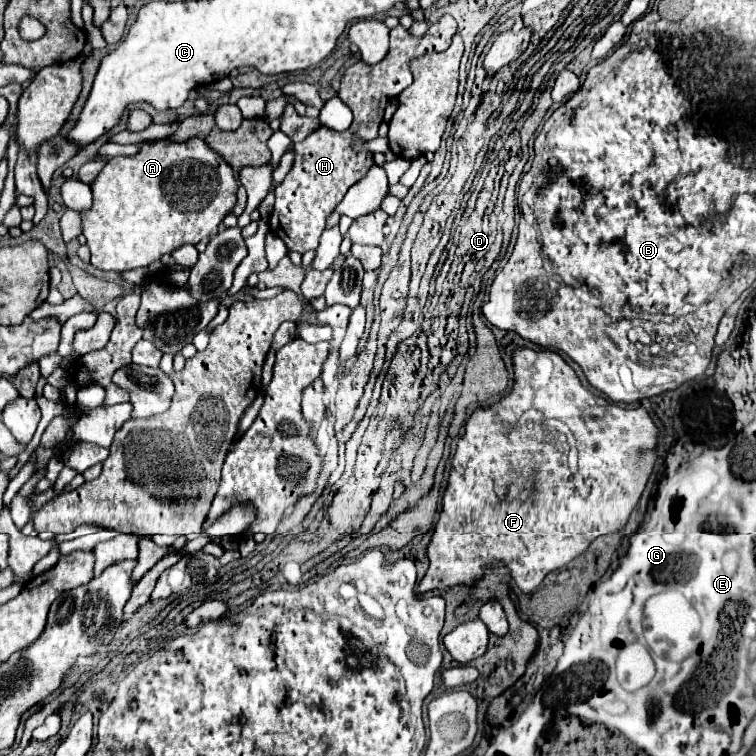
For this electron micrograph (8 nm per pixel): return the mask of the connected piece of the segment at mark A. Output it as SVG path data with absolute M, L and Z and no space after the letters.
M194 137L184 143L158 139L154 143L144 143L136 155L108 161L90 189L94 203L88 211L82 211L82 233L92 251L90 263L96 269L128 271L148 267L162 255L172 253L186 243L196 245L218 233L218 225L236 203L238 179L232 167L228 167L228 163L224 163L224 159L220 159L220 155L216 155L202 139Z

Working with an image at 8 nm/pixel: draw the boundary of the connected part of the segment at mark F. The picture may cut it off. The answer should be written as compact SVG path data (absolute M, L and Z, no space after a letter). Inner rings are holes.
M514 351L514 387L510 395L488 409L478 409L472 417L466 421L466 433L458 441L442 511L428 545L430 569L418 593L458 583L472 585L480 579L482 567L496 561L504 561L516 585L524 593L532 593L550 571L582 555L596 537L626 525L654 467L658 429L646 409L624 409L590 393L558 353ZM572 453L580 463L580 471L568 471L568 455ZM512 483L518 489L516 499L508 499Z

